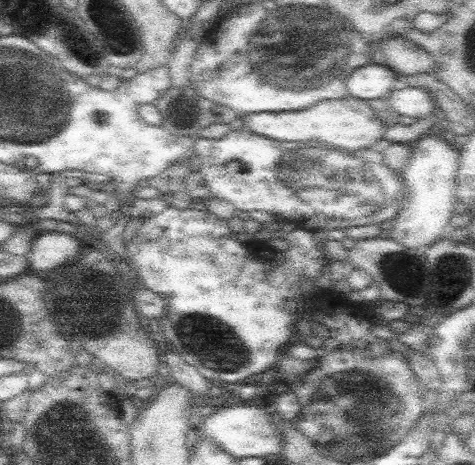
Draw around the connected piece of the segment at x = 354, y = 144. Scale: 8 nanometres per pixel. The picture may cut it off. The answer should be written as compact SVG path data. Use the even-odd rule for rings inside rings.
M346 96L340 100L322 100L322 102L293 112L268 112L268 114L250 114L244 118L244 126L260 136L282 140L282 142L310 142L320 140L332 147L354 152L372 147L384 137L388 126L382 124L376 116L377 110L369 102L354 96Z

